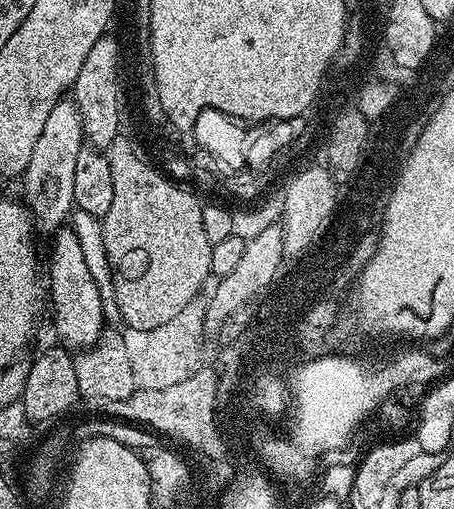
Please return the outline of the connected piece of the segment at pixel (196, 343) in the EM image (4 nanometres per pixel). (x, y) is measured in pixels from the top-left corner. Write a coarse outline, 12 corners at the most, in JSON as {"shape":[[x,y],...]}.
{"shape":[[203,301],[161,329],[126,327],[135,379],[181,381],[207,355]]}

